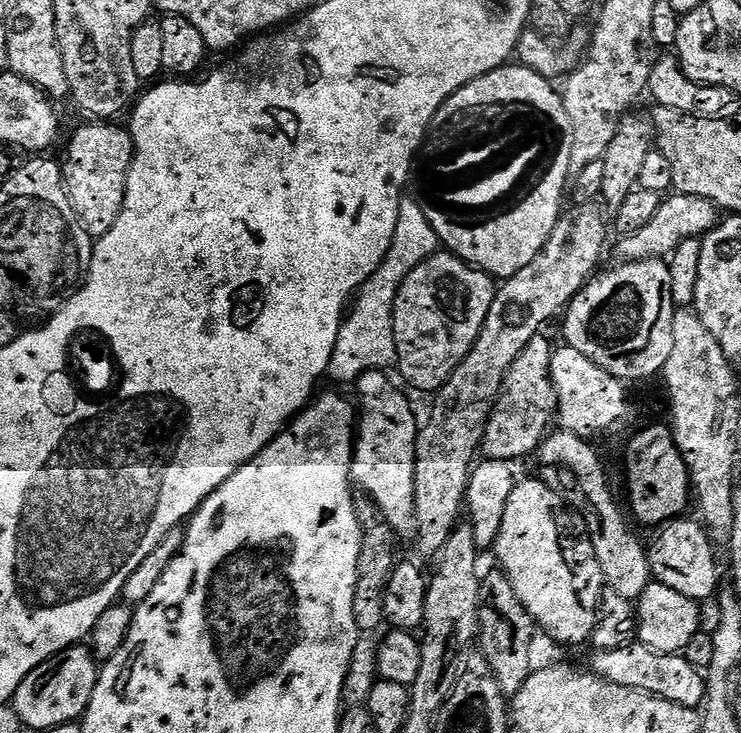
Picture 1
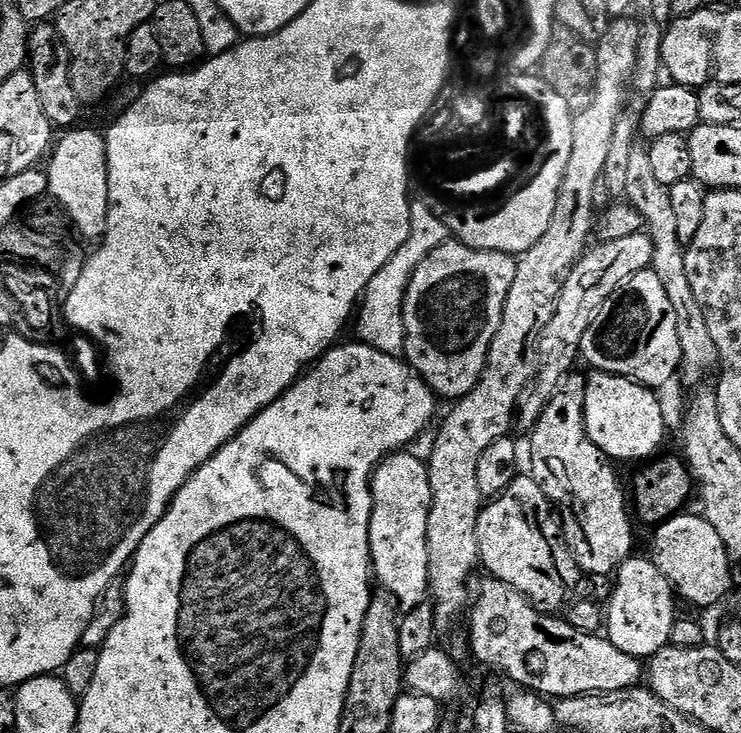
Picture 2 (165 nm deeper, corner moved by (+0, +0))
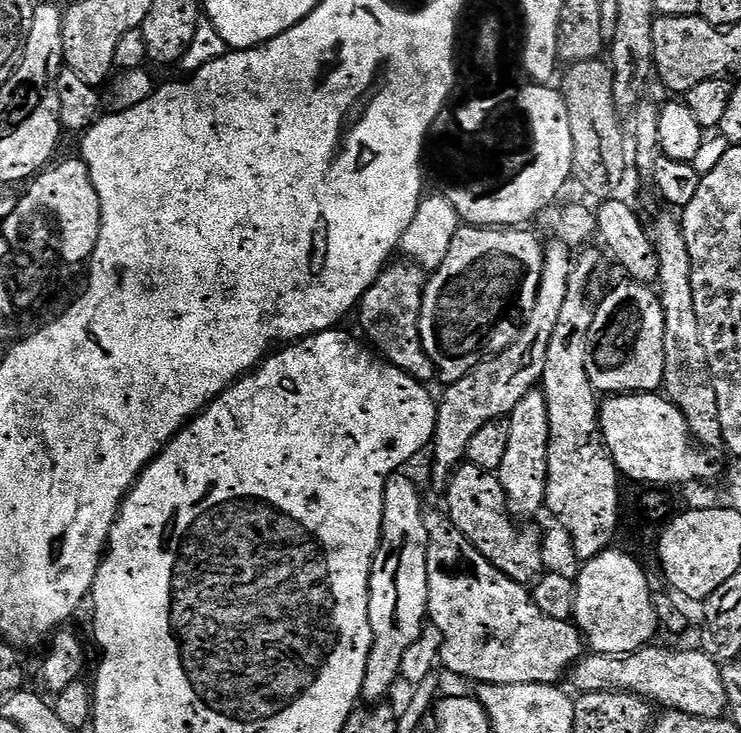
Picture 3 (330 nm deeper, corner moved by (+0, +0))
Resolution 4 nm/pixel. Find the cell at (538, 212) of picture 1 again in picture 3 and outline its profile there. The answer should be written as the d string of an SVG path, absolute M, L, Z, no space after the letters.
M535 82L525 83L528 92L524 92L524 108L528 108L528 116L532 116L532 132L536 132L536 164L516 180L516 184L508 184L500 196L472 196L472 192L452 192L450 206L460 215L465 225L474 228L515 228L535 221L536 216L544 208L557 203L560 191L573 179L572 163L574 162L574 138L570 138L570 114L566 114L566 102L555 87Z

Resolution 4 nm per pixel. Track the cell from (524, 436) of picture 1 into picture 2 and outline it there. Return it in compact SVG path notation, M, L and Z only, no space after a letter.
M647 231L629 234L626 238L606 240L597 245L597 248L589 247L573 266L572 273L566 278L564 289L560 292L554 318L550 318L546 330L540 336L535 387L527 393L526 399L518 408L518 424L524 430L530 430L536 425L544 412L544 405L550 402L552 395L564 383L564 377L573 371L572 363L581 359L582 338L592 325L598 309L610 298L610 294L614 294L634 274L649 271L652 267L654 246Z

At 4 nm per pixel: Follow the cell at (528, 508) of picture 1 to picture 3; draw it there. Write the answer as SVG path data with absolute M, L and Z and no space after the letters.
M464 462L448 477L446 487L448 519L498 571L525 586L540 579L546 568L540 536L532 528L516 528L517 521L506 511L508 499L504 496L499 475L483 472L478 466Z

